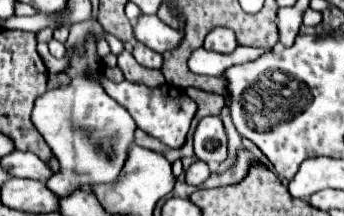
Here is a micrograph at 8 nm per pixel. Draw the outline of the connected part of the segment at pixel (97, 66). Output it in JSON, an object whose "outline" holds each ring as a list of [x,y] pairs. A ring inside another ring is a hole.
{"outline":[[[88,38],[86,44],[76,46],[68,52],[70,68],[66,74],[72,76],[72,84],[60,90],[48,90],[40,96],[32,110],[32,122],[46,140],[48,146],[64,146],[64,166],[60,174],[46,180],[46,186],[56,196],[66,196],[80,186],[98,182],[112,182],[124,166],[126,152],[134,142],[136,124],[132,116],[108,94],[100,84],[88,80],[88,74],[102,70],[102,60],[96,56],[96,40]]]}

